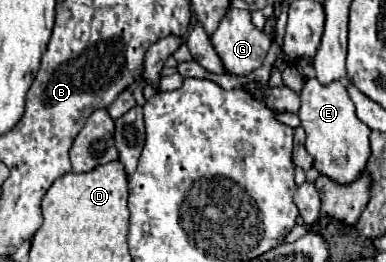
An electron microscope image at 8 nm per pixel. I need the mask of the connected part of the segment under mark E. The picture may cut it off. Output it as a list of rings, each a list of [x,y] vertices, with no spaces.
[[[308,79],[300,93],[300,101],[298,117],[306,131],[306,151],[314,159],[314,169],[340,185],[356,181],[370,157],[370,129],[356,117],[354,103],[350,101],[346,87],[340,81],[320,85],[316,79]]]

